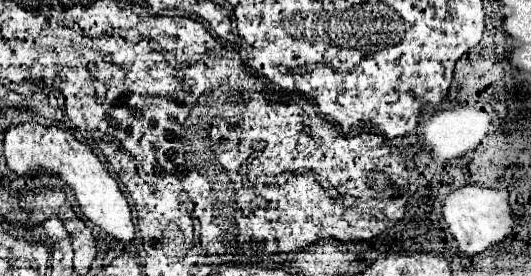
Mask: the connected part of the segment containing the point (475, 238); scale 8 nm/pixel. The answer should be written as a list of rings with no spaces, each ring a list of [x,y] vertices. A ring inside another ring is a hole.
[[[465,185],[461,189],[455,189],[449,193],[445,205],[443,205],[443,217],[449,225],[451,235],[459,243],[459,251],[465,257],[475,257],[483,251],[487,251],[493,245],[499,245],[505,241],[515,227],[515,217],[509,205],[509,193],[507,189],[481,189],[481,187],[471,187]]]

